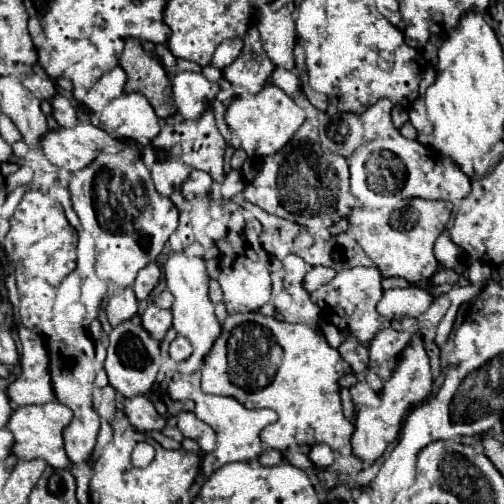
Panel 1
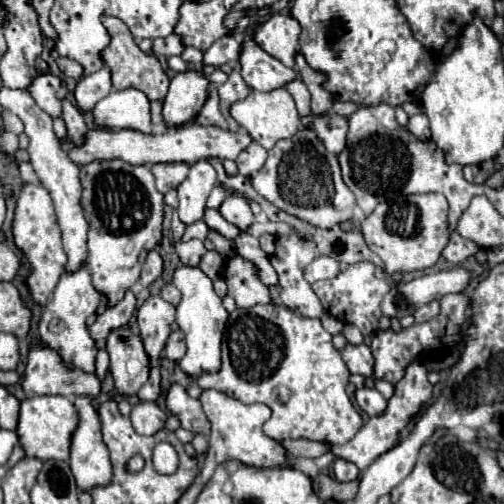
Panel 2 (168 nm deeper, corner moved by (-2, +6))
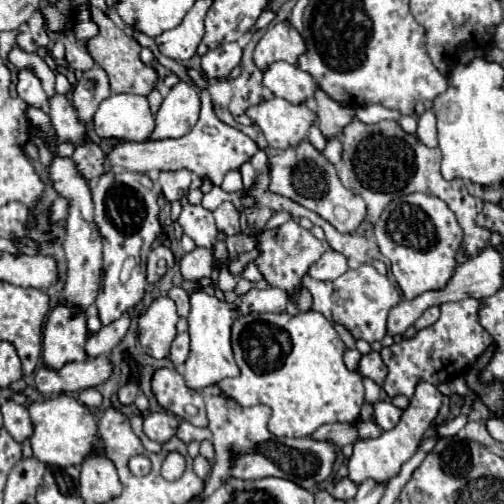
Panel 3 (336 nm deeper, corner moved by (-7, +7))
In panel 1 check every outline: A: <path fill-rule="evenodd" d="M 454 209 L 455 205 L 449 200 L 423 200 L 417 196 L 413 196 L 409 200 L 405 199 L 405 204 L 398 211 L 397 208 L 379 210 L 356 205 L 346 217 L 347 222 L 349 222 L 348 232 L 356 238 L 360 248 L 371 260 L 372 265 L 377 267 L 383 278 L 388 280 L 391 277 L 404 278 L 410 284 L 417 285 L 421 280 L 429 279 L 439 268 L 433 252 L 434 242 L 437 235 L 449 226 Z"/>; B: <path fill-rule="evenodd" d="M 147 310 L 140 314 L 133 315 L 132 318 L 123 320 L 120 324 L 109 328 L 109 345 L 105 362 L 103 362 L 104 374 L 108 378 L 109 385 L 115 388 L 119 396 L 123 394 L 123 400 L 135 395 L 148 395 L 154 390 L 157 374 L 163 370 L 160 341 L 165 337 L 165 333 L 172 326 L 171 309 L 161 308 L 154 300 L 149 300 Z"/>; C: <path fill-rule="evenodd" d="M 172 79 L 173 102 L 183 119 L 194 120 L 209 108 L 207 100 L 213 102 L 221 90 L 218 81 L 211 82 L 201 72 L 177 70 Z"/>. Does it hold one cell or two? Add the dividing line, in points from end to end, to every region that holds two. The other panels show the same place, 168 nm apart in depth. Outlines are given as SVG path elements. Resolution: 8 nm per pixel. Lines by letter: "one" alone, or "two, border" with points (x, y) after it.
A: one
B: two, border (140, 313), (141, 324), (156, 339), (160, 340)
C: one

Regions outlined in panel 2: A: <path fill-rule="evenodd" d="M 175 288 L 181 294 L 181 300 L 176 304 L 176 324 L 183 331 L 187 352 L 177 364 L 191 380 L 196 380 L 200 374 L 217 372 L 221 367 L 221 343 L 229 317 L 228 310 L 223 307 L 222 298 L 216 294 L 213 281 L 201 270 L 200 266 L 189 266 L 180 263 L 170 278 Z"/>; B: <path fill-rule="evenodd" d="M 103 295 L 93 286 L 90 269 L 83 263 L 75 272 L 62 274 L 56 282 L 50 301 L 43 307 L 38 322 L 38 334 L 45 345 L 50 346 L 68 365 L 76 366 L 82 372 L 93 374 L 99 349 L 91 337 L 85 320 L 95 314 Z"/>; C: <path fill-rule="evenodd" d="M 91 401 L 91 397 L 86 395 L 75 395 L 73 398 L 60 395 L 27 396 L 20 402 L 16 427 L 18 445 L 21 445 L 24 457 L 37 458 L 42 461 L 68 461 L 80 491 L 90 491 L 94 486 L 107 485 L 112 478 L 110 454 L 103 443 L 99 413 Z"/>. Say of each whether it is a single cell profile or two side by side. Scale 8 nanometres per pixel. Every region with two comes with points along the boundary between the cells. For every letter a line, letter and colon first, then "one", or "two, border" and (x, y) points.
A: one
B: one
C: two, border (72, 398), (71, 401), (76, 409), (78, 421), (70, 436), (68, 460)

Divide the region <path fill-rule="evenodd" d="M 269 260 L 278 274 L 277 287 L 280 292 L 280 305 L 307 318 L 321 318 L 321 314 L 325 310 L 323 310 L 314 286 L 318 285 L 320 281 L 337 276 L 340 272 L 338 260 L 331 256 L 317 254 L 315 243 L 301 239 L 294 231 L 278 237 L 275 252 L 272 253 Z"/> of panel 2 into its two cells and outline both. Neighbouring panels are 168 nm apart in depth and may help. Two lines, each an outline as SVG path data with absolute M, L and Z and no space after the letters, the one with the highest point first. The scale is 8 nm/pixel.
M296 232L278 237L275 252L269 257L271 265L278 274L278 290L280 292L280 305L294 310L307 318L321 318L325 312L320 297L316 294L314 286L304 278L304 270L316 257L316 245L312 241L301 239Z
M317 254L315 259L304 270L304 278L310 285L315 286L320 281L335 278L340 272L338 260L331 256Z

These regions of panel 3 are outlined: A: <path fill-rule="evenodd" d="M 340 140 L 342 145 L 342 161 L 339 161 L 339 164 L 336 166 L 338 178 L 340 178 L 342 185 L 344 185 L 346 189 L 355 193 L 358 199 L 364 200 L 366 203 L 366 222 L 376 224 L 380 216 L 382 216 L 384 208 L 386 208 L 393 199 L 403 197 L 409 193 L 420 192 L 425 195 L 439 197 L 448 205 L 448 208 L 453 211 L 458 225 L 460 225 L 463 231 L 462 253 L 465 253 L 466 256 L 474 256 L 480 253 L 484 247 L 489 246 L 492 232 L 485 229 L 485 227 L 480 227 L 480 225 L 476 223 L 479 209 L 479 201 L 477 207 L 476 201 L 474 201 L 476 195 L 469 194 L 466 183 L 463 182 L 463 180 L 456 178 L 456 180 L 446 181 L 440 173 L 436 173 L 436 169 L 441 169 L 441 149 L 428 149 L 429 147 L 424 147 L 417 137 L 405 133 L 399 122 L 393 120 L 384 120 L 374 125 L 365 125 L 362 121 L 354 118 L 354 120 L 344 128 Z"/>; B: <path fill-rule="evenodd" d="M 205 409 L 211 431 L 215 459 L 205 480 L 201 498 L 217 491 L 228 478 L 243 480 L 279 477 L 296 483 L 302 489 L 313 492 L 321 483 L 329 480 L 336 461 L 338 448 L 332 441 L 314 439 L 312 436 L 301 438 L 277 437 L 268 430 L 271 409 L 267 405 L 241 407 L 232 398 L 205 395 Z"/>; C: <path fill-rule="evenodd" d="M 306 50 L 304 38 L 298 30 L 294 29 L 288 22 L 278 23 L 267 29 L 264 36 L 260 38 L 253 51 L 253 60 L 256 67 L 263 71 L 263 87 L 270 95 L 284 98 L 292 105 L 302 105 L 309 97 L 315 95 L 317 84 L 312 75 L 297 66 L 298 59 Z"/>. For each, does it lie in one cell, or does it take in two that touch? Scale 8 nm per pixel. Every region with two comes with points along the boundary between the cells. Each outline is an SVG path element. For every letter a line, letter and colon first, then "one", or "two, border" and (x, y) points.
A: one
B: one
C: two, border (296, 65), (277, 60), (263, 72)

